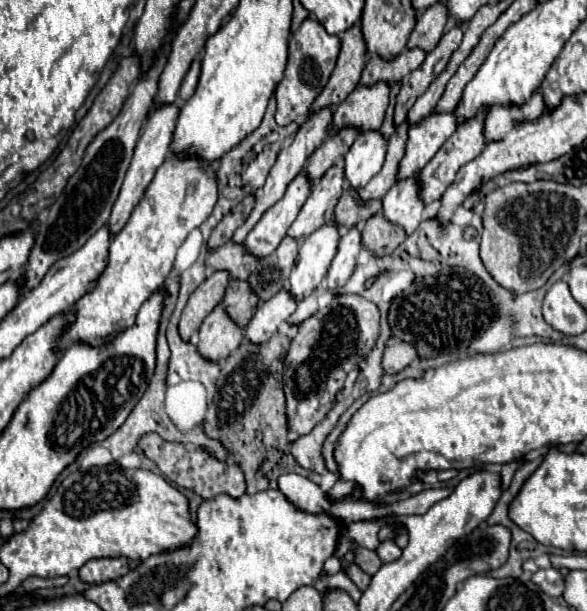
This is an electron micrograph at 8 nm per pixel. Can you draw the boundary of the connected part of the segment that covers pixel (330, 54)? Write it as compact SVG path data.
M305 19L301 23L301 27L291 35L285 75L279 81L277 89L275 89L275 97L277 97L275 121L279 125L303 123L307 119L311 103L323 91L323 87L327 85L327 81L329 81L329 77L331 77L331 73L335 69L337 55L339 55L339 37L329 35L323 29L323 25L319 21L315 21L315 19Z

